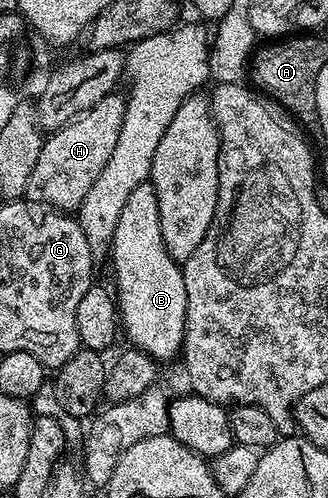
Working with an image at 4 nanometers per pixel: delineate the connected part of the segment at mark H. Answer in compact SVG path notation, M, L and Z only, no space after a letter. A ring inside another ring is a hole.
M109 93L97 106L70 120L63 128L56 128L44 139L37 166L29 177L26 195L30 199L49 202L60 210L79 210L84 207L87 197L96 191L96 184L105 170L113 150L117 147L122 122L126 116L127 101L120 93Z

